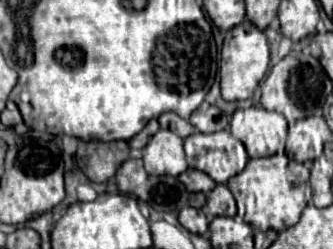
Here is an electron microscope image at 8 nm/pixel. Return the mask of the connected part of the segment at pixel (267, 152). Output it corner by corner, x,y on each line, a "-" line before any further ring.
262,107
238,109
232,115
232,135
240,139
250,159
270,157
286,143
286,119
280,113

